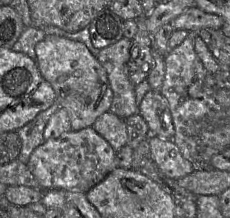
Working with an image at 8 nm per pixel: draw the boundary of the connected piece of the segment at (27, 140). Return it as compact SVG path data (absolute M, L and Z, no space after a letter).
M56 101L48 109L40 112L32 121L19 128L16 132L21 138L22 148L18 159L28 164L32 152L41 145L44 139L44 129L51 116L60 108Z

